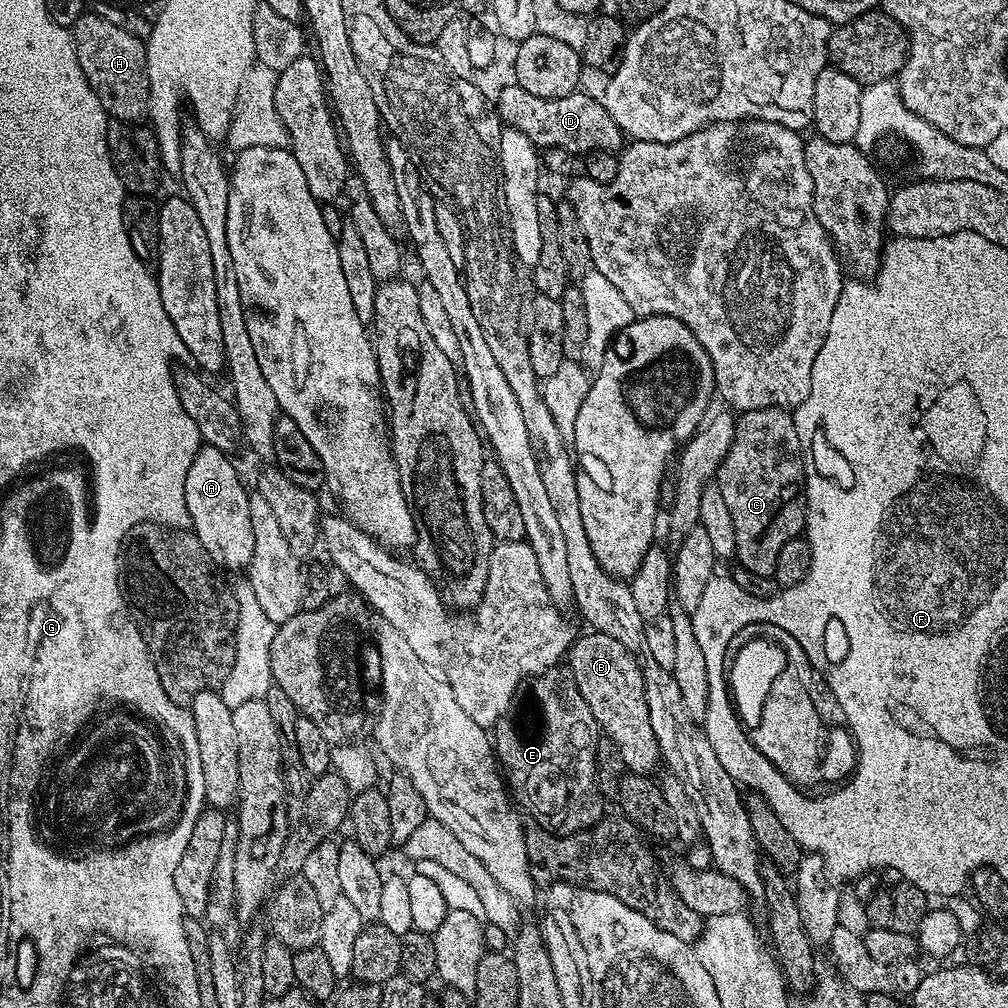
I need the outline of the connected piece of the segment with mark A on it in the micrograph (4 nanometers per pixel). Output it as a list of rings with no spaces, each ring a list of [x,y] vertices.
[[[207,446],[200,447],[194,462],[190,462],[190,470],[186,470],[184,497],[186,498],[186,510],[190,514],[192,523],[190,531],[198,538],[198,542],[202,542],[212,563],[221,569],[240,568],[244,570],[247,569],[250,558],[254,554],[254,529],[250,526],[250,506],[248,505],[250,492],[249,489],[244,489],[244,484],[240,481],[232,460],[233,457],[222,450]]]

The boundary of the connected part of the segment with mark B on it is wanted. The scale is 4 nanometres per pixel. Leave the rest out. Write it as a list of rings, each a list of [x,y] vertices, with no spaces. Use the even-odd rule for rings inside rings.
[[[591,630],[585,633],[585,636],[577,635],[573,639],[572,647],[566,653],[567,671],[578,686],[582,698],[586,698],[586,706],[590,706],[590,714],[594,714],[601,733],[613,740],[615,755],[620,756],[623,767],[637,776],[652,776],[655,768],[661,767],[662,761],[658,738],[654,736],[654,729],[650,726],[650,710],[646,706],[644,675],[640,664],[632,652],[626,650],[622,642],[618,642],[618,638],[610,638],[610,634]]]

